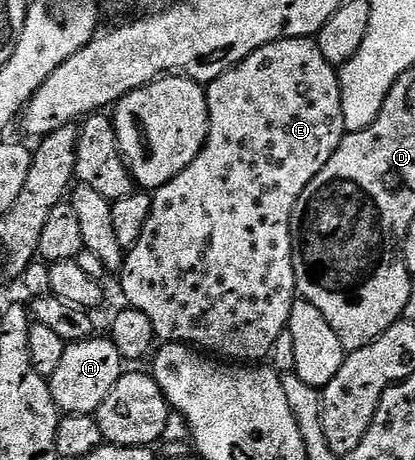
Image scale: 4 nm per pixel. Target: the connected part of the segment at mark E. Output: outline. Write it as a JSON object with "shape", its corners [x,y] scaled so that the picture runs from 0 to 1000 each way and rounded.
{"shape":[[[704,80],[689,89],[665,89],[636,98],[595,128],[586,128],[561,150],[549,150],[528,172],[501,178],[494,213],[504,235],[504,291],[480,337],[422,389],[412,389],[369,422],[364,467],[335,528],[301,552],[301,574],[287,587],[292,637],[304,646],[308,670],[345,676],[364,693],[371,735],[388,746],[434,746],[463,750],[504,772],[549,780],[561,789],[629,789],[655,770],[665,739],[696,711],[696,687],[711,648],[718,643],[711,580],[706,578],[706,504],[701,467],[720,424],[740,415],[740,398],[788,363],[798,337],[831,300],[831,261],[827,259],[827,215],[822,213],[822,172],[814,152],[769,111],[761,87],[740,80]]]}

